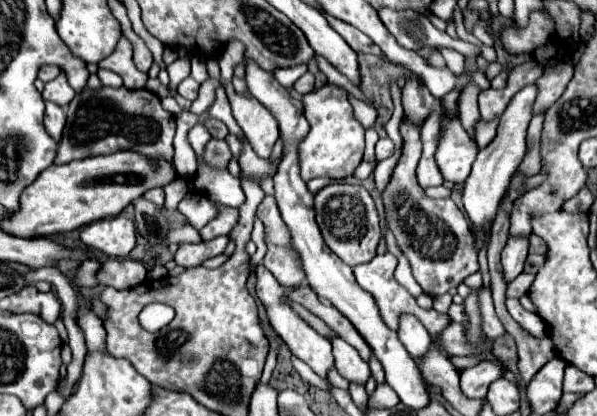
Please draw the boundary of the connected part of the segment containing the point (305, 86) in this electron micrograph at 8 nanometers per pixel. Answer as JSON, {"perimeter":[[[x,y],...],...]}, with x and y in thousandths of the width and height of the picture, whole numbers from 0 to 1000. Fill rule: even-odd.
{"perimeter":[[[513,173],[509,183],[503,183],[496,192],[496,202],[492,202],[492,216],[503,221],[503,226],[516,226],[516,221],[523,221],[523,212],[526,212],[526,183],[519,173]]]}

